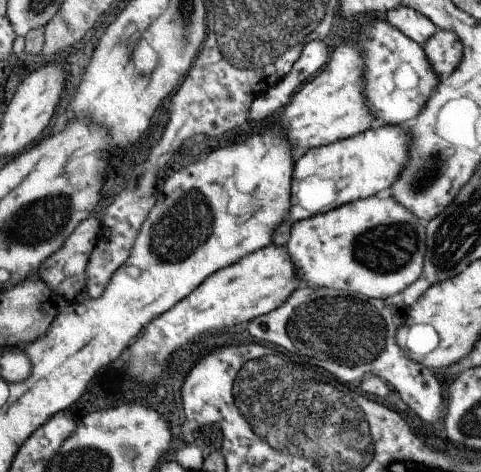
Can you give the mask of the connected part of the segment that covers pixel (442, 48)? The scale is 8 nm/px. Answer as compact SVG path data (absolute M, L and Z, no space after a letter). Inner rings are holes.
M437 29L423 44L423 52L439 80L457 68L462 57L462 44L454 32Z

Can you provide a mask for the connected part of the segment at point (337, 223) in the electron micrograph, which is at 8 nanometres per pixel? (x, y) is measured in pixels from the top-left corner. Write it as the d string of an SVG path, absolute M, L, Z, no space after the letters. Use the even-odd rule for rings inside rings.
M371 195L295 221L289 227L288 239L283 246L294 264L302 286L348 291L350 294L381 300L401 292L421 274L427 224L428 221L417 218L391 195L386 198Z

